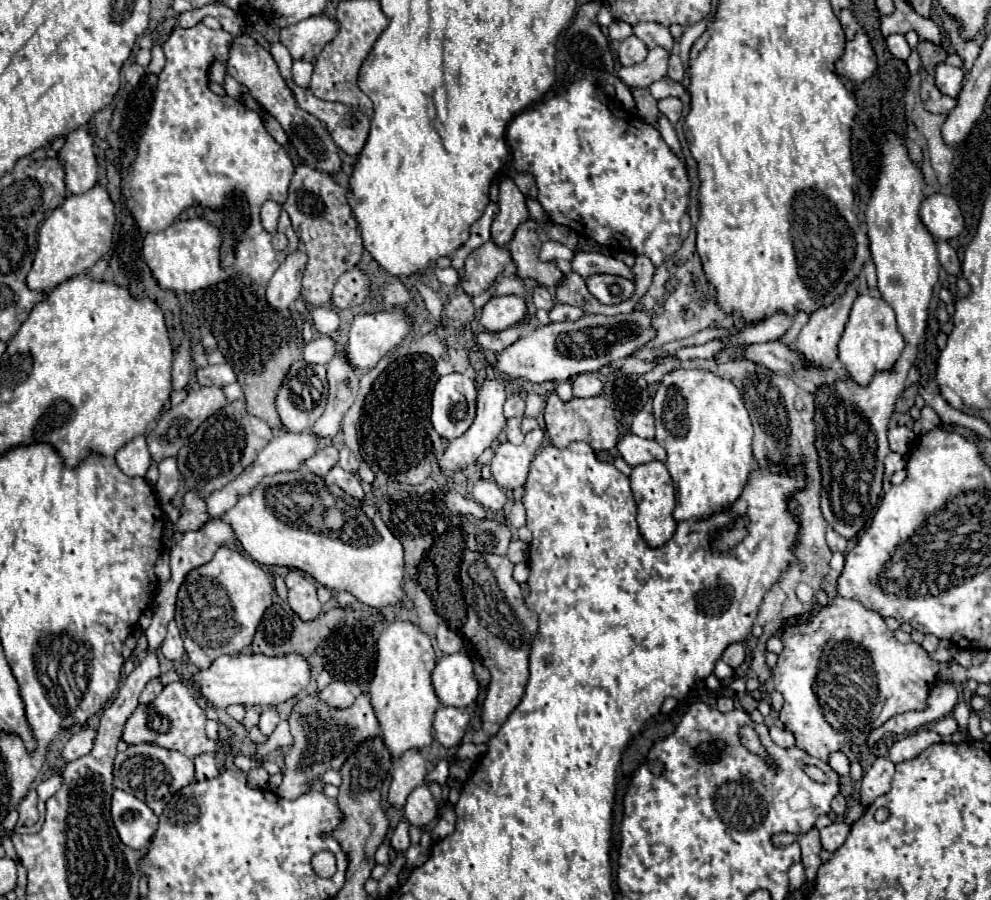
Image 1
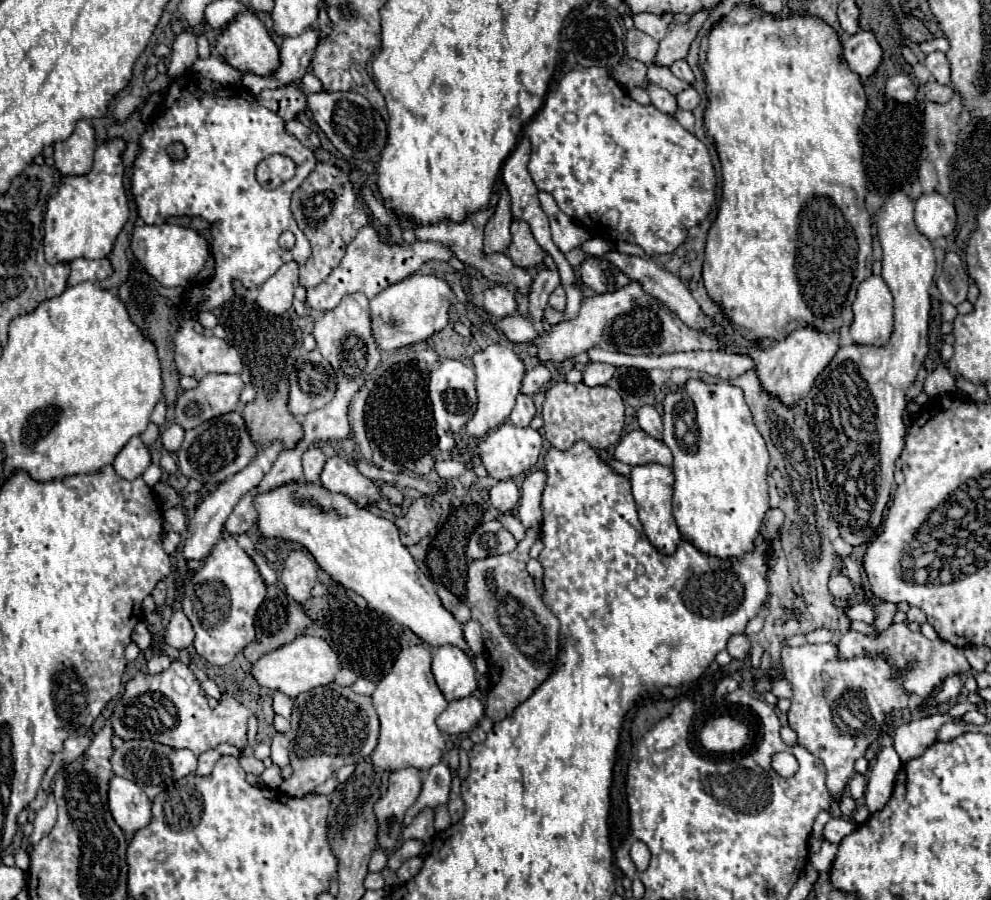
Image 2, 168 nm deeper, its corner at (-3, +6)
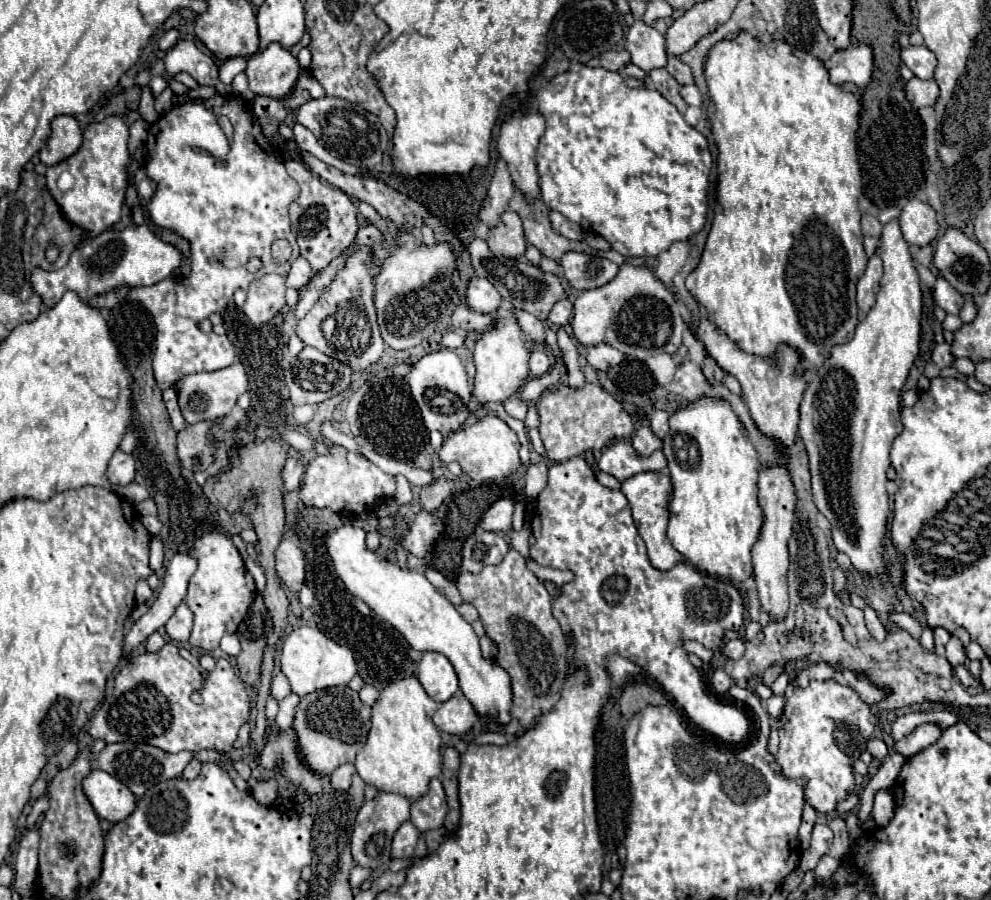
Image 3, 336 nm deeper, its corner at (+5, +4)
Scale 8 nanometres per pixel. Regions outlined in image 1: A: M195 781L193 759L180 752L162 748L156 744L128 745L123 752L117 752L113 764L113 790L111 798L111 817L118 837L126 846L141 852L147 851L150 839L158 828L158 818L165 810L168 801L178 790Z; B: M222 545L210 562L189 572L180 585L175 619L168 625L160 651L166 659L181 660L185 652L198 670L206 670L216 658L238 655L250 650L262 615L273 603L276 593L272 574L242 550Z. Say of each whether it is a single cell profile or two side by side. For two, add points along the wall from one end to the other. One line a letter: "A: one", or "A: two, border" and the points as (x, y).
A: two, border (115, 789), (124, 789), (133, 793), (159, 816)
B: two, border (174, 620), (180, 636), (185, 651)

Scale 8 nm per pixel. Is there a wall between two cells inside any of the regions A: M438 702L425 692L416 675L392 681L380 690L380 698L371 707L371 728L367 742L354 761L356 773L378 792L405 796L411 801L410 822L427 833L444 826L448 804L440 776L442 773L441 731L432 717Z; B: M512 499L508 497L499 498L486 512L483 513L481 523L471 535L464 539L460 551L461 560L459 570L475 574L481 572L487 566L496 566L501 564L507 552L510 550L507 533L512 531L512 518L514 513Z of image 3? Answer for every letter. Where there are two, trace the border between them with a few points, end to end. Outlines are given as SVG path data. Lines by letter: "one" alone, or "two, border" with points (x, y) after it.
A: two, border (439, 779), (435, 777), (429, 783), (426, 793), (411, 801)
B: two, border (479, 526), (486, 531), (503, 532), (506, 534)

